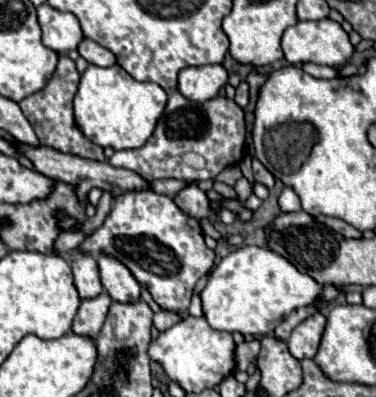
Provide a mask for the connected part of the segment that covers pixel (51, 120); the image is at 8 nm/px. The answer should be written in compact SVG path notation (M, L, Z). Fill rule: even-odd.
M60 55L58 67L54 71L54 75L50 77L50 81L46 83L46 87L34 95L30 95L28 99L20 101L20 109L26 115L26 119L30 121L32 129L36 131L36 135L40 137L42 145L52 147L60 153L70 153L70 155L78 155L84 159L94 159L94 161L104 161L104 153L100 145L94 145L92 141L88 141L82 131L76 127L74 121L74 109L72 109L72 99L78 91L80 85L80 75L76 71L76 65L70 57Z

